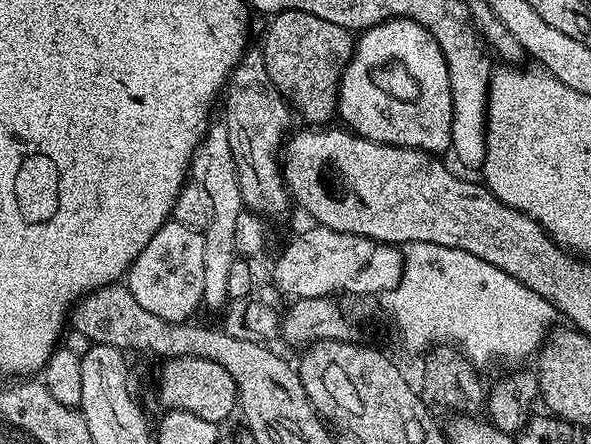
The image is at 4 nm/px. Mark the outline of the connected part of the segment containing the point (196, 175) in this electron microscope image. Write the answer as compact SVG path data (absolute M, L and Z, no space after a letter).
M214 123L207 128L200 142L194 149L194 157L190 161L189 176L193 184L204 187L208 191L212 203L212 223L202 233L204 241L204 283L203 306L215 311L221 310L228 301L227 278L231 274L237 249L235 244L236 219L244 211L240 185L237 182L236 163L228 143L228 131L222 123Z

